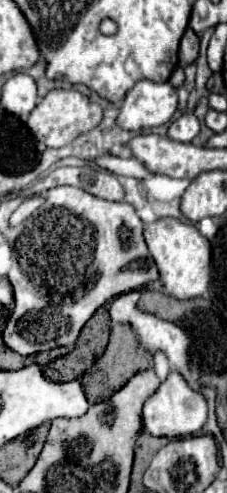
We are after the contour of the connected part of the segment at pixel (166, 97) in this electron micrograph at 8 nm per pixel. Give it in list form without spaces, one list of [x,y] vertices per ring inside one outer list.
[[[139,81],[119,109],[117,125],[127,131],[151,129],[167,123],[177,111],[177,91],[171,83]]]

